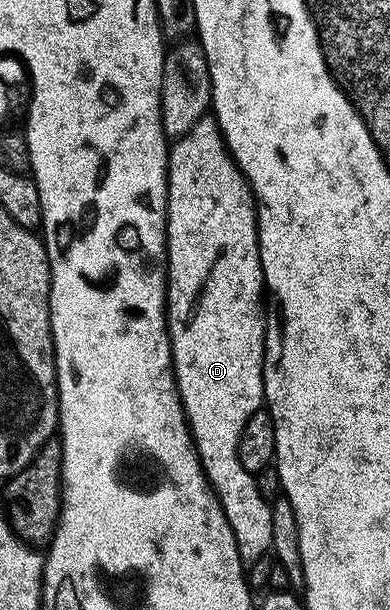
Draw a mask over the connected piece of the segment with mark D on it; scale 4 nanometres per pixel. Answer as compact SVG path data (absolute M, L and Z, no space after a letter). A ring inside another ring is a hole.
M205 117L197 121L192 129L184 136L177 138L171 144L168 153L168 249L166 252L166 282L168 284L168 298L166 300L166 314L168 317L168 336L172 342L172 370L176 376L176 390L180 396L180 404L184 406L184 418L188 421L188 429L192 432L192 441L196 444L196 451L200 454L200 465L209 483L218 489L220 506L224 509L224 516L232 526L236 538L236 546L240 548L240 558L260 559L269 554L272 545L272 509L269 500L260 496L256 488L254 475L242 467L239 460L239 439L248 419L256 411L265 406L264 398L264 337L266 334L266 303L260 300L260 291L265 290L264 270L260 268L260 246L256 243L256 208L254 196L244 178L240 174L232 156L228 153L228 146L224 144L224 135L215 118Z

